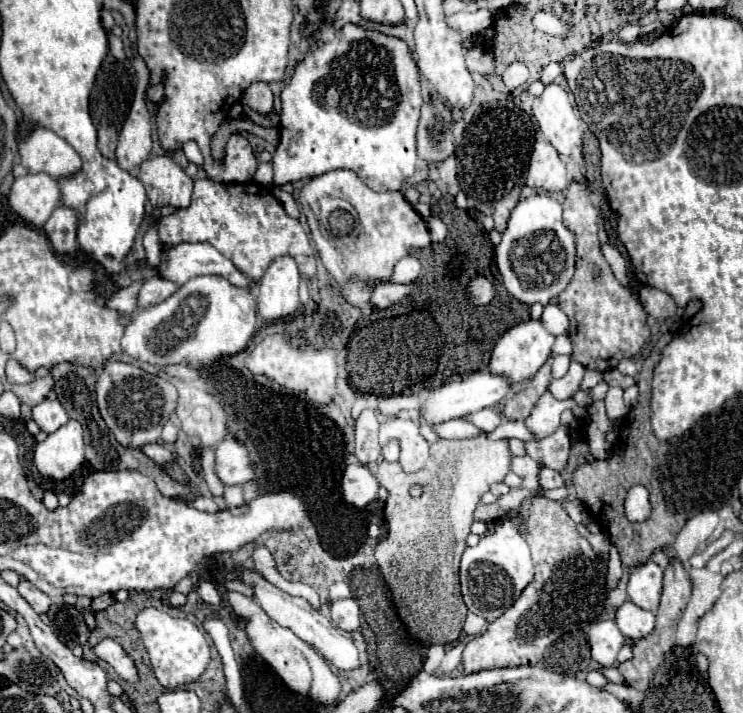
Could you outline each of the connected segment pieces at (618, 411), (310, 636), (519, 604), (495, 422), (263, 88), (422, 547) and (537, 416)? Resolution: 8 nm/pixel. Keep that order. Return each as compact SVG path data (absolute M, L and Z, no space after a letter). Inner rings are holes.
M609 388L607 396L605 396L605 406L607 406L607 416L611 422L615 420L621 420L627 416L627 408L623 404L623 390L621 388Z
M243 570L241 572L241 580L249 582L255 586L255 598L259 602L259 606L281 626L291 628L301 640L305 640L307 644L315 646L317 652L321 652L333 666L337 666L339 670L355 670L361 666L359 656L357 656L357 646L353 644L353 640L349 640L347 636L341 634L339 628L335 628L323 614L315 612L309 602L305 602L303 598L293 598L285 592L281 592L277 586L273 586L271 582L267 582L261 574L257 574L255 570Z
M543 496L525 500L519 512L525 518L523 532L535 556L535 578L503 616L493 620L483 634L475 636L465 646L463 674L487 668L537 664L555 638L565 632L583 630L603 612L607 564L595 556L591 544L577 532L577 524L569 514L557 502Z
M483 408L471 416L465 416L467 420L471 420L475 426L479 426L481 430L485 432L491 432L495 430L501 422L503 422L503 416L499 414L499 410L493 410L493 408Z
M265 82L251 84L247 88L247 92L243 94L241 102L249 108L255 108L259 114L273 112L273 92L271 92L269 84L265 84Z
M487 436L471 440L439 440L431 444L431 456L423 470L417 474L405 474L399 464L381 462L377 468L377 478L381 486L387 488L385 500L385 522L387 538L375 548L375 560L381 568L381 574L387 582L387 588L393 596L393 604L399 620L405 624L409 636L423 646L431 644L449 644L459 638L463 620L467 614L465 602L459 592L459 560L467 548L467 536L471 534L473 512L481 496L509 472L511 454L507 440L487 440ZM411 486L421 486L423 494L413 498L409 494Z
M547 390L535 404L530 416L524 421L533 434L533 439L540 440L552 434L557 428L554 426L561 424L561 413L568 408L572 410L574 408L576 418L585 419L587 417L586 409L580 407L573 399L555 400L553 394Z

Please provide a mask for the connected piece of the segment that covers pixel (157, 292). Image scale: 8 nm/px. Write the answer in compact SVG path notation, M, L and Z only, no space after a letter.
M153 276L153 278L149 278L149 280L143 284L143 288L139 290L137 304L139 304L141 308L155 306L155 304L163 302L165 298L169 298L171 294L175 294L175 290L177 290L177 284L173 284L171 280Z

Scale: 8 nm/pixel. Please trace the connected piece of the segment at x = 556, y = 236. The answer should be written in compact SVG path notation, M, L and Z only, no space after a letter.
M547 194L519 200L511 212L501 244L495 248L495 258L503 284L511 296L523 304L547 304L557 298L571 282L575 270L575 236L563 226L563 206Z

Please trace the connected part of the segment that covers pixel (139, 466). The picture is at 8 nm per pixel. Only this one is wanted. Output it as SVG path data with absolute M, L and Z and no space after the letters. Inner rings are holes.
M61 362L57 364L53 370L53 380L55 380L55 394L57 400L61 402L61 406L67 410L69 418L81 422L83 426L83 438L85 438L85 458L91 470L139 470L141 474L147 474L149 478L153 478L153 482L157 484L159 492L163 496L187 496L187 498L195 498L199 492L193 486L185 486L179 484L175 480L171 480L151 458L147 458L141 450L129 450L123 448L115 436L107 430L107 424L103 422L99 410L97 410L97 400L95 400L95 370L89 366L79 366L79 364L71 364L71 362Z

